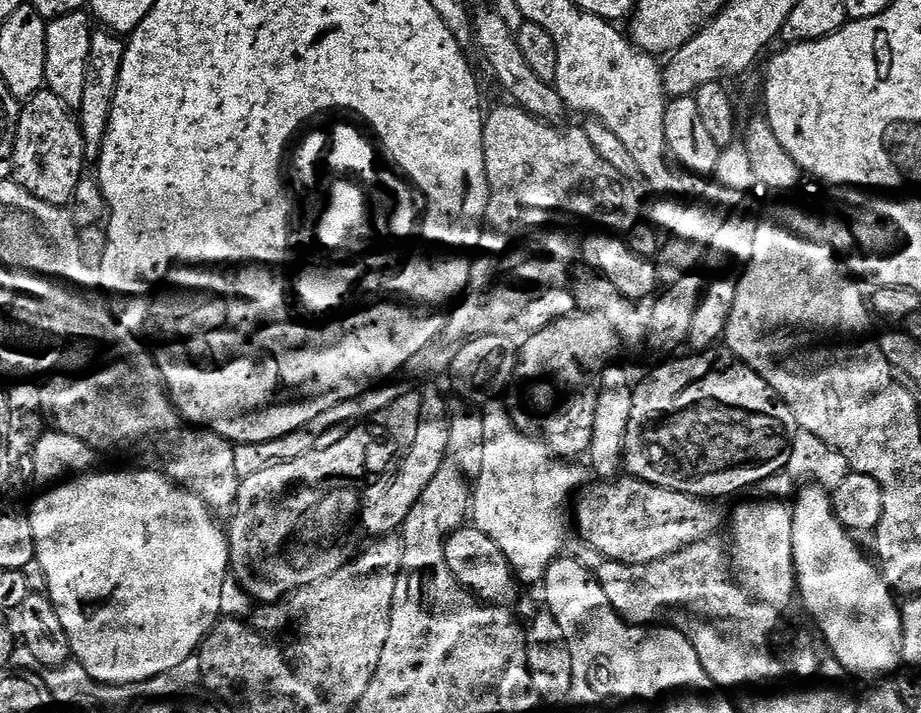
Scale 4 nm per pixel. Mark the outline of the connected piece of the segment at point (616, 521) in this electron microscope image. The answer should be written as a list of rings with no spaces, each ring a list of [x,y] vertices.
[[[624,478],[619,482],[611,483],[602,489],[600,496],[584,496],[576,504],[576,528],[580,536],[597,552],[604,556],[605,561],[623,564],[625,566],[643,566],[661,560],[667,556],[674,556],[683,548],[699,541],[711,539],[716,530],[723,527],[724,518],[719,512],[700,500],[691,500],[683,496],[683,491],[673,490],[668,486],[657,486],[655,483],[642,480],[643,478]]]

